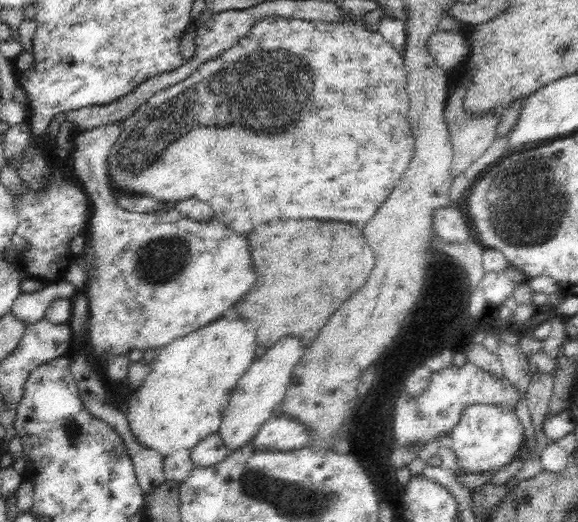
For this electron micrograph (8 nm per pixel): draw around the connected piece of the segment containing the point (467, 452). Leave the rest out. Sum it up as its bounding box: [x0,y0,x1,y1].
[450,404,525,473]

